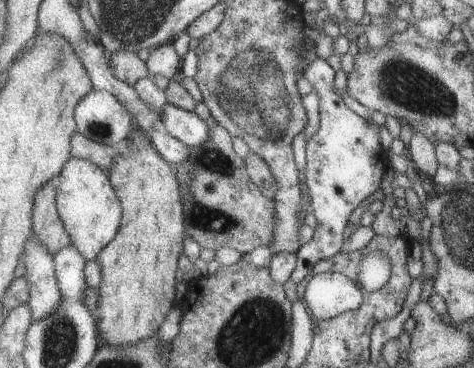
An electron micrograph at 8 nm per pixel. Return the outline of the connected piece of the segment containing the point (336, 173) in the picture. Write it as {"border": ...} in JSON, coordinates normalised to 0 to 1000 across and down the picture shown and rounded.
{"border":[[[671,155],[660,160],[654,174],[641,188],[637,209],[646,215],[654,231],[658,250],[671,264],[671,318],[675,321],[675,345],[662,361],[646,391],[646,457],[641,459],[643,503],[650,511],[656,579],[667,592],[667,617],[662,617],[662,644],[643,666],[637,666],[624,682],[624,720],[620,736],[612,747],[610,761],[624,774],[635,777],[643,761],[646,747],[654,742],[654,731],[677,709],[692,704],[700,693],[713,690],[717,668],[726,655],[722,639],[728,614],[736,606],[736,590],[749,563],[762,554],[772,535],[781,533],[789,519],[802,514],[806,495],[806,476],[814,465],[819,427],[812,405],[800,383],[800,359],[793,340],[774,337],[770,323],[751,313],[745,302],[734,296],[719,264],[713,264],[698,234],[705,220],[705,193],[688,171]]]}

